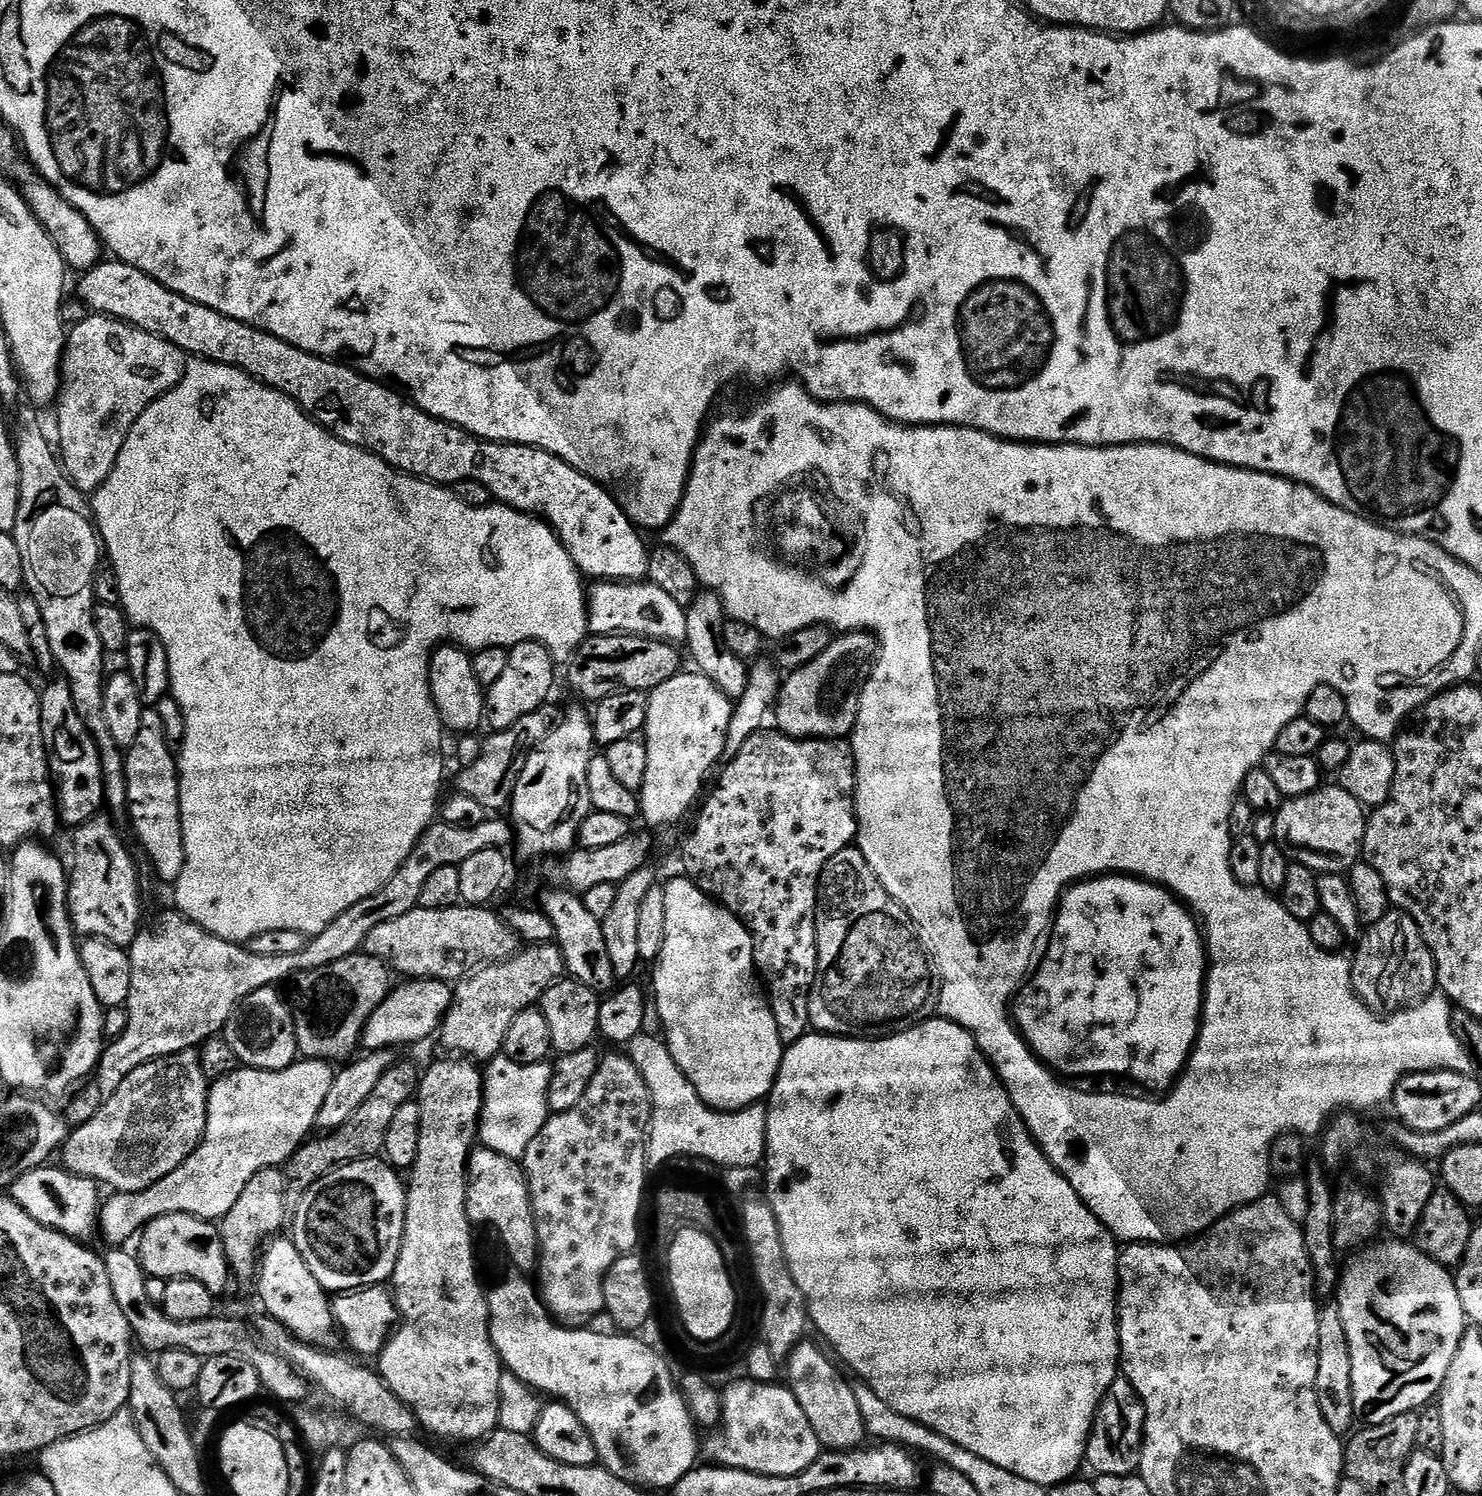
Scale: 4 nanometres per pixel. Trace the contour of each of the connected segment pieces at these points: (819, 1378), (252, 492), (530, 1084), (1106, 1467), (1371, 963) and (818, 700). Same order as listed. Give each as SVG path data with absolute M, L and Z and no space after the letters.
M800 1343L787 1358L787 1387L792 1389L794 1398L798 1398L798 1406L802 1406L810 1426L814 1426L820 1445L833 1452L851 1452L866 1440L858 1398L854 1398L852 1384L844 1381L843 1374L828 1361L829 1353L823 1347L808 1343Z
M199 358L187 361L184 376L170 389L167 394L160 396L149 408L134 422L122 450L118 454L118 462L114 470L110 470L110 478L101 485L90 500L90 512L98 529L102 541L103 551L110 559L110 567L115 570L120 591L119 607L124 609L125 616L136 628L145 628L152 632L162 642L168 659L168 686L170 695L176 699L186 722L184 740L178 746L178 767L180 770L180 813L182 814L182 838L186 850L186 862L182 866L182 874L176 879L175 907L202 926L210 934L228 940L231 944L243 945L254 939L258 934L266 934L266 930L298 930L309 938L317 936L334 918L346 914L350 906L358 906L362 898L370 898L370 894L378 894L394 874L410 858L410 850L418 842L418 838L427 830L438 816L438 805L441 803L440 783L444 780L444 756L440 747L444 744L446 729L440 723L440 715L435 704L430 699L428 691L428 662L430 654L437 648L451 642L469 653L477 652L483 648L510 649L516 644L527 640L538 642L551 654L557 662L567 662L572 659L573 652L579 648L589 635L588 631L588 606L586 603L586 588L582 577L577 572L570 554L561 546L559 538L549 524L544 523L539 516L529 516L507 504L493 502L490 490L482 486L482 482L458 482L451 487L433 484L430 480L421 480L415 476L405 476L389 466L382 458L373 452L362 450L358 446L350 446L342 442L333 432L327 432L321 424L317 424L312 417L300 409L286 394L273 388L267 388L261 380L256 380L250 374L232 366L210 362Z
M503 1054L487 1061L483 1069L484 1105L480 1111L478 1140L481 1145L511 1160L523 1161L526 1150L538 1130L548 1121L548 1087L552 1064L545 1062L534 1066L522 1066L510 1062Z
M1117 1378L1106 1390L1102 1402L1096 1411L1092 1423L1092 1432L1088 1435L1088 1450L1086 1453L1087 1467L1093 1468L1096 1476L1131 1476L1140 1467L1140 1446L1144 1442L1144 1407L1130 1382Z
M1390 910L1382 922L1371 925L1363 933L1360 942L1356 956L1351 957L1352 988L1370 1011L1377 1014L1402 1012L1437 991L1434 954L1430 954L1430 946L1426 946L1414 918L1402 911Z
M865 630L862 632L846 632L837 635L830 646L826 646L826 651L818 654L818 658L814 658L814 662L810 662L810 666L802 666L802 670L797 672L787 673L786 679L780 685L780 695L774 705L774 720L778 723L779 731L786 736L794 736L797 738L844 738L851 733L856 726L856 719L858 718L858 710L860 709L860 695L864 689L864 684L868 680L868 676L872 673L873 663L878 655L878 640L871 631Z

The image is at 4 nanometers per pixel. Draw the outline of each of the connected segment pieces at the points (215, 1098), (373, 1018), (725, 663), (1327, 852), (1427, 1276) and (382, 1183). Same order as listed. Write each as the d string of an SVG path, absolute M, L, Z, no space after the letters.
M300 1058L286 1070L263 1072L240 1066L230 1075L217 1079L208 1089L208 1117L200 1147L193 1150L178 1170L166 1174L166 1178L154 1186L141 1192L116 1192L109 1200L107 1197L98 1217L99 1235L104 1235L112 1246L124 1246L132 1235L133 1239L154 1218L166 1214L190 1214L209 1222L223 1220L226 1214L230 1214L234 1202L238 1202L242 1190L246 1190L246 1182L250 1182L258 1170L280 1168L287 1164L300 1145L313 1135L318 1110L322 1110L322 1102L326 1102L326 1094L335 1077L336 1072L329 1061Z
M408 978L400 983L393 987L386 1002L382 1002L366 1022L362 1044L369 1052L381 1052L384 1048L400 1050L403 1044L416 1044L427 1036L435 1037L444 1023L444 1016L452 1004L453 989L449 981Z
M701 590L696 593L694 602L686 608L686 638L684 644L688 652L692 655L695 671L701 676L705 676L718 686L718 690L729 700L735 702L746 690L748 685L749 665L738 654L730 654L726 650L724 641L724 622L726 613L724 604L720 601L720 596L711 590Z
M1322 786L1293 800L1285 799L1274 815L1275 843L1284 849L1289 861L1306 866L1317 874L1344 874L1361 859L1366 809L1354 794L1346 794L1344 788Z
M1396 1238L1389 1239L1387 1242L1389 1244L1376 1242L1363 1250L1357 1251L1351 1257L1353 1260L1345 1266L1344 1272L1342 1268L1342 1271L1339 1273L1338 1287L1334 1293L1334 1302L1339 1306L1342 1314L1342 1326L1346 1326L1346 1342L1350 1342L1350 1370L1352 1371L1354 1410L1357 1417L1361 1421L1364 1420L1363 1423L1368 1426L1381 1424L1398 1414L1416 1412L1425 1406L1431 1405L1437 1399L1440 1388L1444 1385L1446 1370L1450 1370L1450 1362L1454 1362L1454 1354L1458 1350L1458 1342L1463 1338L1466 1331L1464 1307L1458 1298L1458 1290L1456 1289L1453 1273L1445 1268L1443 1264L1434 1262L1426 1254L1422 1254L1415 1243L1401 1242Z
M383 1159L356 1160L327 1172L295 1205L290 1239L298 1254L302 1254L306 1266L310 1266L310 1274L314 1274L329 1293L355 1292L358 1288L371 1288L391 1281L402 1246L408 1205L406 1184L403 1179L400 1181L400 1176L401 1173Z

